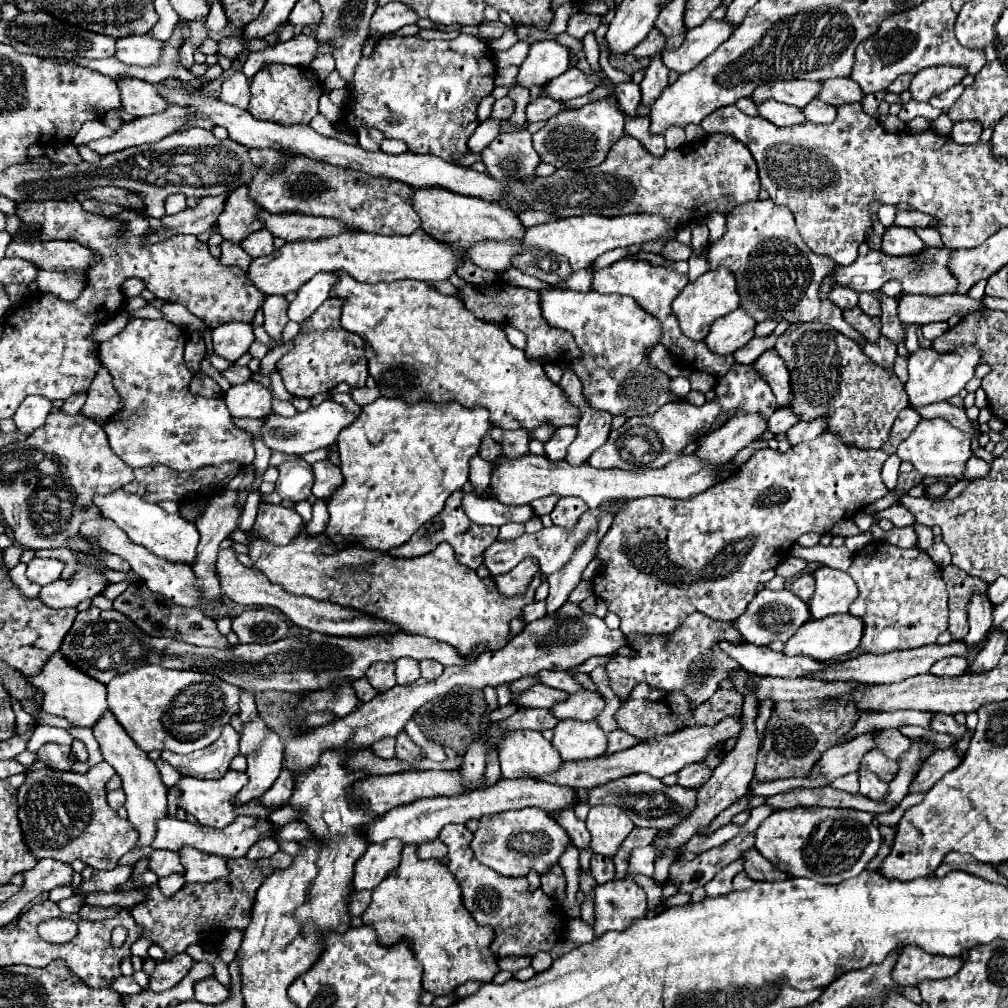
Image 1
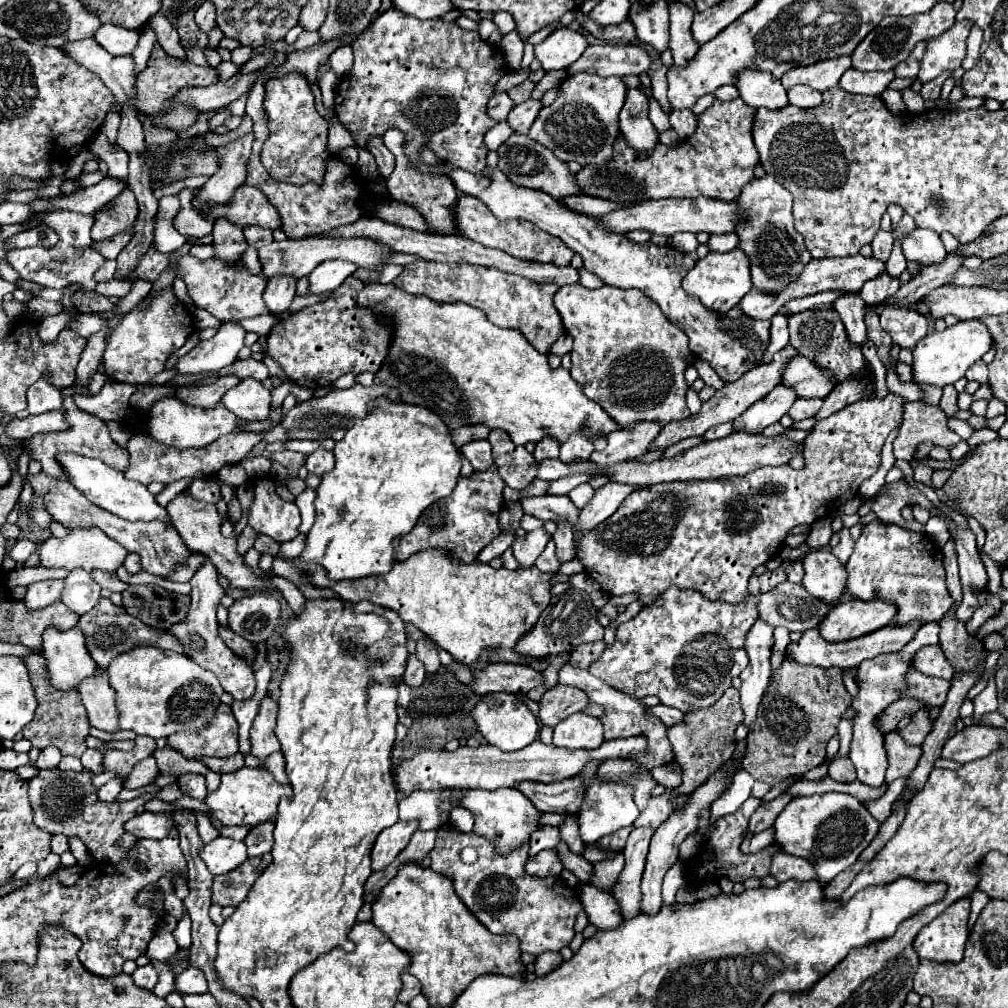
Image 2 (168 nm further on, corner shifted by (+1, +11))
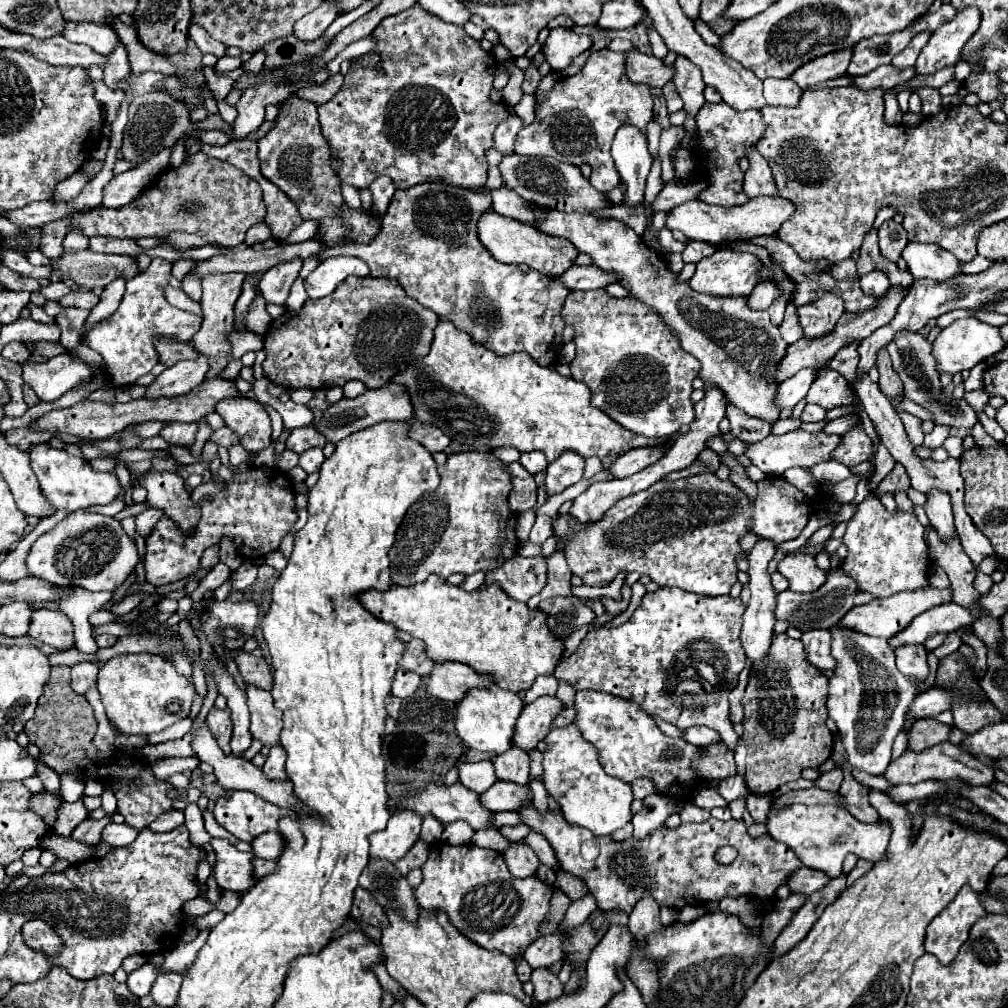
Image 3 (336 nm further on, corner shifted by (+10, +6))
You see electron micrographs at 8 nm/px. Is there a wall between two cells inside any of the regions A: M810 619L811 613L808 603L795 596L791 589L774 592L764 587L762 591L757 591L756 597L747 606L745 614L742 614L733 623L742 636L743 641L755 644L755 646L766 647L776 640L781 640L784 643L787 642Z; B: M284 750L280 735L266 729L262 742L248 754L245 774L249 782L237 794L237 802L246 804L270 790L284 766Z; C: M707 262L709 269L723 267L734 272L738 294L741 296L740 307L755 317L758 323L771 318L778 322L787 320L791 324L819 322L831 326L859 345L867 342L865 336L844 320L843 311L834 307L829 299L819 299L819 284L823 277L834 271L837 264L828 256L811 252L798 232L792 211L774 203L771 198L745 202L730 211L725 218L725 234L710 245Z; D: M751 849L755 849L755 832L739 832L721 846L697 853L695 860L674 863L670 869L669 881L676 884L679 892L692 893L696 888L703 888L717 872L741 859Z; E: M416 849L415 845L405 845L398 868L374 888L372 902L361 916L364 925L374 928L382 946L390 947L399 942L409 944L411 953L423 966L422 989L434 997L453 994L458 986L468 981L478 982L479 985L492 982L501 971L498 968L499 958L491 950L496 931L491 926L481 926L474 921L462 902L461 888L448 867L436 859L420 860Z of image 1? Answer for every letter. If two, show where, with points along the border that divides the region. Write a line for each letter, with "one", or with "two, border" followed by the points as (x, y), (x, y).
A: one
B: one
C: one
D: one
E: one

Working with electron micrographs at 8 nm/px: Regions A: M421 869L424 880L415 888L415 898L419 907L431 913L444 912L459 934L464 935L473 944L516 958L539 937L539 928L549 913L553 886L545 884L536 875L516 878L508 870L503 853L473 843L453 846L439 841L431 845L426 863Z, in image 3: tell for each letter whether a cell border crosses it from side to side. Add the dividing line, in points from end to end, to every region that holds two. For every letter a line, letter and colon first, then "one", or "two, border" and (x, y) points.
A: one

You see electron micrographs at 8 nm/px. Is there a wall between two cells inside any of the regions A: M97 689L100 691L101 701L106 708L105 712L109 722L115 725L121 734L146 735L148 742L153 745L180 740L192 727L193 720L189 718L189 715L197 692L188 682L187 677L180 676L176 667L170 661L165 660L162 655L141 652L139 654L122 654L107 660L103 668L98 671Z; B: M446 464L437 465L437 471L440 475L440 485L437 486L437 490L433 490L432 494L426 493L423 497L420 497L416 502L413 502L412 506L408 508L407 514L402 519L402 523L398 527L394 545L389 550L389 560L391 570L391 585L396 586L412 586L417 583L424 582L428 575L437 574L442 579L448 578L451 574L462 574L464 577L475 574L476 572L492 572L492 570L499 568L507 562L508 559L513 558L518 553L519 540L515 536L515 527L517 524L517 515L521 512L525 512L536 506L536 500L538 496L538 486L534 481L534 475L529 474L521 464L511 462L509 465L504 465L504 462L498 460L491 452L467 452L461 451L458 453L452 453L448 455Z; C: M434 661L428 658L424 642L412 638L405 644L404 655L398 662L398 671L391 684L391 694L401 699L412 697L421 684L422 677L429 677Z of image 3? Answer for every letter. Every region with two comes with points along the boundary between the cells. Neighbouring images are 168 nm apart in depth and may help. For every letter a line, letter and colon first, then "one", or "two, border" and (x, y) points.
A: two, border (188, 716), (167, 727), (147, 736)
B: two, border (507, 465), (512, 484), (512, 489), (508, 495), (508, 504), (510, 509), (517, 514)
C: two, border (398, 667), (409, 669), (421, 677)

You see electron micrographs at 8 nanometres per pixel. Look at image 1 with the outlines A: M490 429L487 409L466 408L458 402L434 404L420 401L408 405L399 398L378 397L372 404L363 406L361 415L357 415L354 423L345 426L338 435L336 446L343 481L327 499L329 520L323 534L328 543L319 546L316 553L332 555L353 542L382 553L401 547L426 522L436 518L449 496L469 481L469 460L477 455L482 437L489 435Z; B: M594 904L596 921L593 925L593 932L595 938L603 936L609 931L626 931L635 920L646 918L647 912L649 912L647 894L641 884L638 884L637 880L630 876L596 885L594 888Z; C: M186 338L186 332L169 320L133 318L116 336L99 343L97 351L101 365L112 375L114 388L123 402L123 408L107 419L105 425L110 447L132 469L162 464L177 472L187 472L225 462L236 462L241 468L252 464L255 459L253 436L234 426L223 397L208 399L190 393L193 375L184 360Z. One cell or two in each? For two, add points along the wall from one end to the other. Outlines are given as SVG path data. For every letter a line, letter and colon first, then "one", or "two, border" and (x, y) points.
A: one
B: one
C: one

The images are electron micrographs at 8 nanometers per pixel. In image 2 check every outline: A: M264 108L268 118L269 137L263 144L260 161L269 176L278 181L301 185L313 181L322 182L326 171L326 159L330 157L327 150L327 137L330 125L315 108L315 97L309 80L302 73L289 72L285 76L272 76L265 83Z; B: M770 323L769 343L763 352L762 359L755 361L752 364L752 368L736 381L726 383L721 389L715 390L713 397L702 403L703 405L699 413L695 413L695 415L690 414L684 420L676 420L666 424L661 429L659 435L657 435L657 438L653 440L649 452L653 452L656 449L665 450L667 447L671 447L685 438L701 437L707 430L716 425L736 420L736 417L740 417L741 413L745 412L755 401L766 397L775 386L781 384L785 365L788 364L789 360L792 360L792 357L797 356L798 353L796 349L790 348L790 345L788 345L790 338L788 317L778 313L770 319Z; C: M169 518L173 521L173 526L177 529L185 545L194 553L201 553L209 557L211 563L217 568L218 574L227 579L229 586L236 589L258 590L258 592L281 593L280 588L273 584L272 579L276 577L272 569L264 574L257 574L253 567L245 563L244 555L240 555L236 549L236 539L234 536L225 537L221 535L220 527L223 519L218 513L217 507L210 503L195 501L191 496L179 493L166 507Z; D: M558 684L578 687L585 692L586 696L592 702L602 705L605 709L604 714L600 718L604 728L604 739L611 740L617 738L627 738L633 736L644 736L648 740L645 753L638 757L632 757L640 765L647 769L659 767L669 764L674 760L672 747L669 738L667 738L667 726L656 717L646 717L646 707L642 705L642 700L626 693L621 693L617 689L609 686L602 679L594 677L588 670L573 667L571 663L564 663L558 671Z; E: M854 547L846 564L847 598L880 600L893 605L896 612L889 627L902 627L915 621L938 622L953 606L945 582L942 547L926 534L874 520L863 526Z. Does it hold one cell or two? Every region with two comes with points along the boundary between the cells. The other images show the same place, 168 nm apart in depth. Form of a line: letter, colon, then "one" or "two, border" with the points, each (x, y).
A: one
B: two, border (787, 346), (784, 346), (768, 361), (752, 365)
C: one
D: one
E: one

